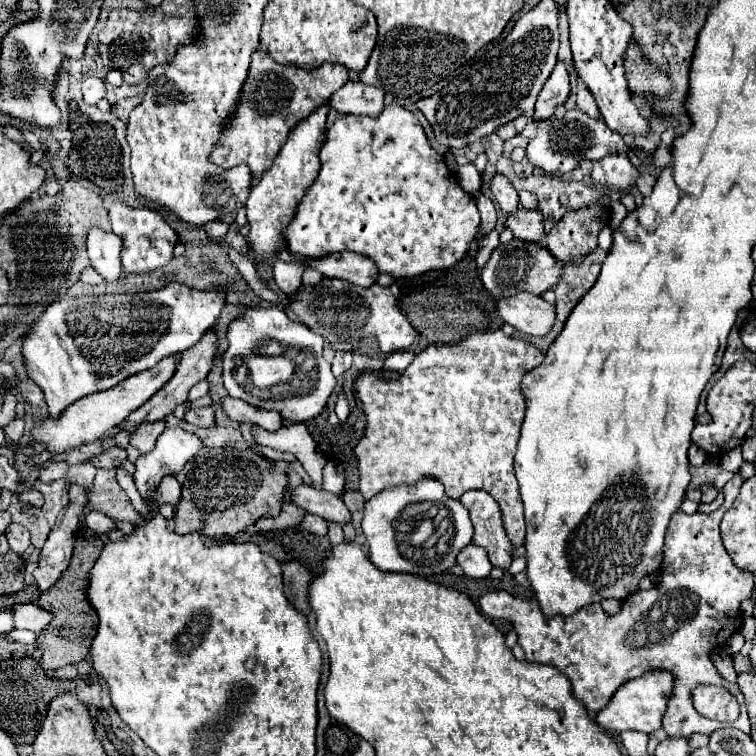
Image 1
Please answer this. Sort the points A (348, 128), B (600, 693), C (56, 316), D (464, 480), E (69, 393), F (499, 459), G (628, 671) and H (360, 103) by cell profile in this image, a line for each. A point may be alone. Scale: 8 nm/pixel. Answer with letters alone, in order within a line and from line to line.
A
B G
C E
D F
H

